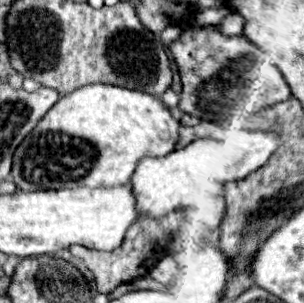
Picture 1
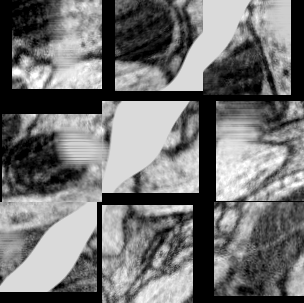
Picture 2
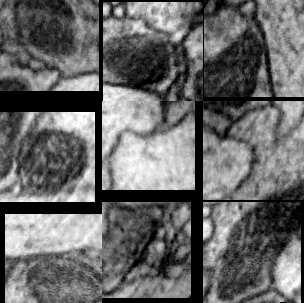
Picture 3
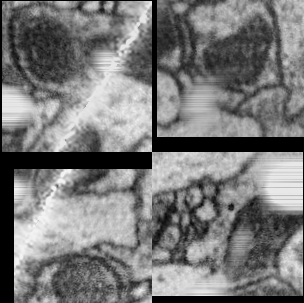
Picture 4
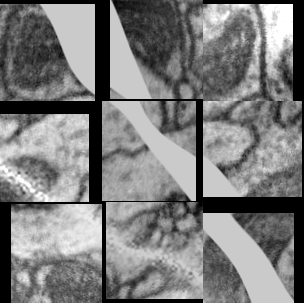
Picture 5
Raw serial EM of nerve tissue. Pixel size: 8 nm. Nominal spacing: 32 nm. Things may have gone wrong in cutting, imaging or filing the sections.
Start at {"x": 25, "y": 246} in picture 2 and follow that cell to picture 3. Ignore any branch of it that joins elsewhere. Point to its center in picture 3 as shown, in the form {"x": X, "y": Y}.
{"x": 52, "y": 286}

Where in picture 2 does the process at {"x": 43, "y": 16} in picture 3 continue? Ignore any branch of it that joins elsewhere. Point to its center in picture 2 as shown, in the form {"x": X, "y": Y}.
{"x": 57, "y": 16}

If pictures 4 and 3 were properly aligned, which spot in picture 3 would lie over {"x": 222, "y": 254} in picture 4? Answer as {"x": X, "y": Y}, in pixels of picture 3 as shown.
{"x": 213, "y": 273}

